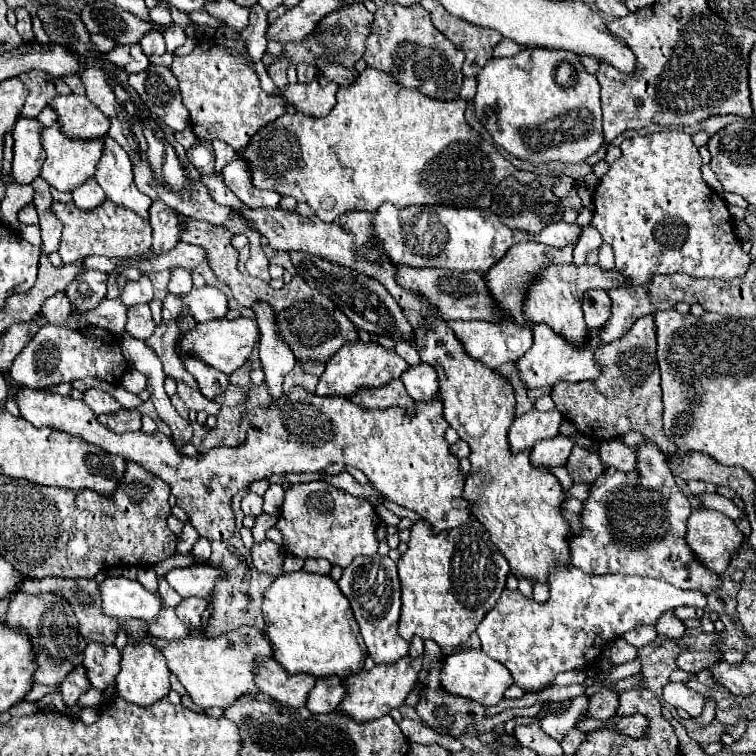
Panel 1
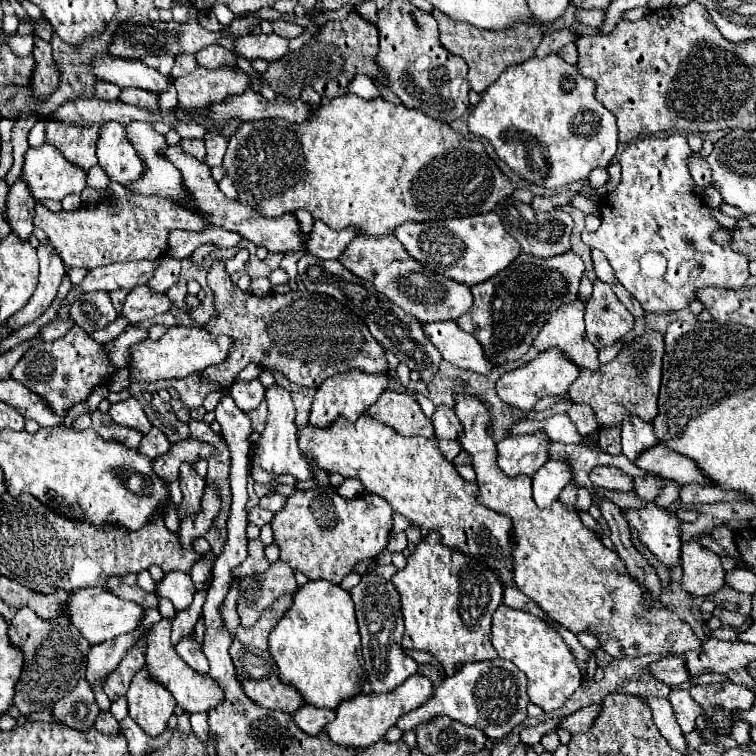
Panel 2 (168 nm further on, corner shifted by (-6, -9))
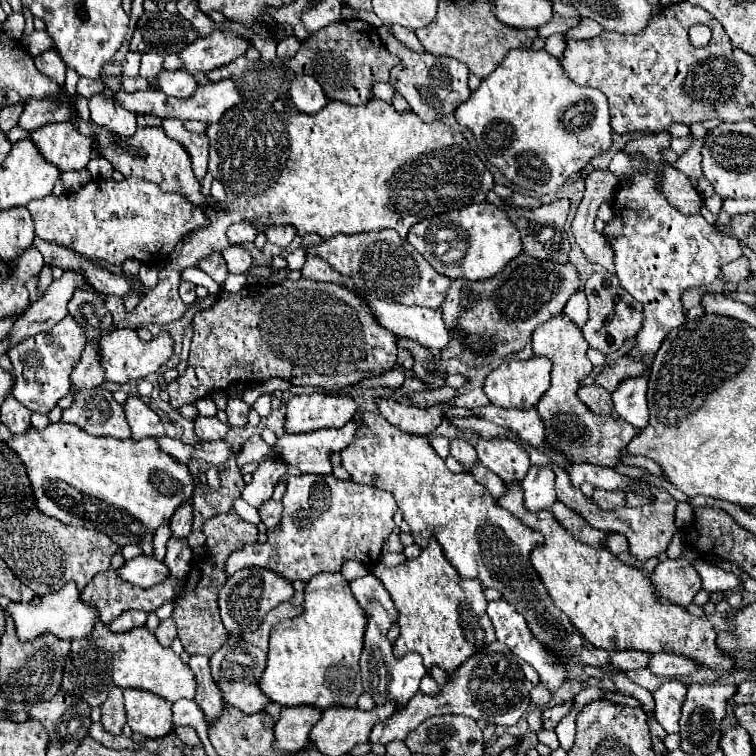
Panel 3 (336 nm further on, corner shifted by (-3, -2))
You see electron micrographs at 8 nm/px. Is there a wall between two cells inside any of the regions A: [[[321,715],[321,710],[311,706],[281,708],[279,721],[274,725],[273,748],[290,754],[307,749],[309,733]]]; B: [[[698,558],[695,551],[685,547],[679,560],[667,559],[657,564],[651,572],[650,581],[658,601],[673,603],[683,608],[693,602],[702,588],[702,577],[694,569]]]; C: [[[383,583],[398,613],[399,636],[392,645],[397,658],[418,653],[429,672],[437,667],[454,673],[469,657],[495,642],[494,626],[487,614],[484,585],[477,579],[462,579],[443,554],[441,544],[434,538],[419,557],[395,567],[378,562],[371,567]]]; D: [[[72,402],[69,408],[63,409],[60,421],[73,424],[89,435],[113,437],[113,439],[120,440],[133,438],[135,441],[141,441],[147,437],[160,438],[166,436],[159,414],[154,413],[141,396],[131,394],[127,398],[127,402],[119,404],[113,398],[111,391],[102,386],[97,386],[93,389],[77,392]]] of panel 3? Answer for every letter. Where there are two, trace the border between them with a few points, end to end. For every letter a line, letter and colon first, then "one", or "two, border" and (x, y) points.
A: one
B: one
C: one
D: two, border (123, 404), (123, 412), (132, 437)

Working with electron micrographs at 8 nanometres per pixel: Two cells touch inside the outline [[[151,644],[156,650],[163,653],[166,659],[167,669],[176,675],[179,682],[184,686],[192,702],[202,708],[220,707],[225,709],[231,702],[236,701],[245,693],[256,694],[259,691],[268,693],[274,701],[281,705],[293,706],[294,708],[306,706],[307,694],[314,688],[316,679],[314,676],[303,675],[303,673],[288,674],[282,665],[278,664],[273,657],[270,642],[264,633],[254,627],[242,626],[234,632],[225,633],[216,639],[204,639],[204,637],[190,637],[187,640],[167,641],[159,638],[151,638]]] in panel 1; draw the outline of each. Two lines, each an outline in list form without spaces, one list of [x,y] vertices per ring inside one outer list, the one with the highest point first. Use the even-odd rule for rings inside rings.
[[[247,626],[220,635],[216,639],[190,637],[179,641],[159,638],[150,640],[155,649],[163,653],[167,669],[180,680],[192,702],[202,708],[216,706],[225,709],[245,693],[258,693],[259,689],[254,682],[256,658],[258,655],[273,656],[270,642],[264,637],[264,633]]]
[[[258,655],[254,682],[259,691],[268,693],[274,701],[294,708],[306,706],[307,694],[314,688],[314,676],[288,674],[273,656]]]

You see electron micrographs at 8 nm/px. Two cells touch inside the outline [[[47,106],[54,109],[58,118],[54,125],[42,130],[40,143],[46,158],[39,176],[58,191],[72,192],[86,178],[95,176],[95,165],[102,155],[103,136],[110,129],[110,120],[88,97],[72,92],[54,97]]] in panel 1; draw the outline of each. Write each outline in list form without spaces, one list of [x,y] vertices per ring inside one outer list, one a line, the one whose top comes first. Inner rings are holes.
[[[70,92],[54,97],[47,106],[54,109],[60,131],[70,140],[97,140],[110,129],[108,117],[85,95]]]
[[[56,122],[51,127],[43,128],[40,143],[46,158],[43,158],[39,176],[50,187],[61,192],[72,192],[76,187],[82,185],[86,178],[95,176],[95,165],[102,155],[103,137],[88,141],[70,140],[69,137],[63,136]]]

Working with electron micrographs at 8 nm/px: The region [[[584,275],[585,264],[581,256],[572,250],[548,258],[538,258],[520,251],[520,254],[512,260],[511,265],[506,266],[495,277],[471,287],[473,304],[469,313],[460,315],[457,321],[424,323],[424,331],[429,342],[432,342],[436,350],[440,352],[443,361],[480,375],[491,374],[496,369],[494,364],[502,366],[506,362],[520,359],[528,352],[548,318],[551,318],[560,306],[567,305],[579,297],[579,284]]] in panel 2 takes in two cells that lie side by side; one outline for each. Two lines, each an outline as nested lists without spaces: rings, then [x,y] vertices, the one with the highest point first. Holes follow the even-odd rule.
[[[572,250],[548,258],[520,251],[511,265],[495,277],[471,287],[472,308],[469,313],[460,315],[457,324],[480,342],[489,362],[502,366],[518,360],[528,352],[548,318],[560,306],[579,297],[579,284],[584,275],[585,264]]]
[[[457,321],[424,323],[424,331],[429,342],[440,352],[443,361],[480,375],[491,374],[496,369],[493,362],[485,357],[480,342],[461,330]]]

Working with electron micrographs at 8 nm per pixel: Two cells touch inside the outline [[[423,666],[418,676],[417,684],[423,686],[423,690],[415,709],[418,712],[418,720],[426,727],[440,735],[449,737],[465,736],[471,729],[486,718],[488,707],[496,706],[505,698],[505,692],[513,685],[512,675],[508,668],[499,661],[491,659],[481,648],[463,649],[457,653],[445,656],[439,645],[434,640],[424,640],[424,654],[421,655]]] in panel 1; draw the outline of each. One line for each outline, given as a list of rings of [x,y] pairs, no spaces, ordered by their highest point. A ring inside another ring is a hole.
[[[424,640],[424,654],[421,655],[423,666],[421,673],[418,676],[417,684],[423,686],[423,690],[415,709],[418,712],[418,720],[426,727],[430,727],[432,731],[440,735],[449,737],[465,736],[471,729],[486,718],[488,711],[483,708],[482,704],[477,704],[469,700],[463,700],[463,697],[451,696],[450,693],[443,692],[439,686],[440,671],[443,666],[445,655],[442,654],[439,645],[434,640]]]
[[[481,648],[463,649],[445,656],[439,677],[439,686],[443,692],[482,704],[483,708],[500,704],[505,698],[506,690],[512,685],[512,675],[508,668],[499,661],[491,659]]]

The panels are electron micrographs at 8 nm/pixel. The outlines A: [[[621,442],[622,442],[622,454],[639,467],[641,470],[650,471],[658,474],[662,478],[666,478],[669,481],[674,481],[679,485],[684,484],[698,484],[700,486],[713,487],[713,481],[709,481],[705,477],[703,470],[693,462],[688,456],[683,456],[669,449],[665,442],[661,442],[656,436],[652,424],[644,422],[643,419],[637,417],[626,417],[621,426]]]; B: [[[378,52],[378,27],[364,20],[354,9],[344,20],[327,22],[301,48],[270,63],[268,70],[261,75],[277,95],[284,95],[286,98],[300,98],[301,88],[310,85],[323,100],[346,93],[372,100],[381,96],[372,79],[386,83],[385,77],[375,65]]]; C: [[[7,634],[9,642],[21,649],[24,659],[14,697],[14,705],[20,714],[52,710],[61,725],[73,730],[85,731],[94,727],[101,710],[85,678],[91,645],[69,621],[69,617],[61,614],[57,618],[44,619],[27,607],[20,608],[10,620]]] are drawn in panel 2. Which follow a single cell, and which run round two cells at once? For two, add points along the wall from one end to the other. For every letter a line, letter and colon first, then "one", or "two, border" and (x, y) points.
A: two, border (659, 443), (657, 442), (643, 450), (636, 457), (635, 463)
B: two, border (371, 79), (367, 75), (357, 74), (347, 84), (347, 92)
C: two, border (84, 677), (82, 676), (52, 709)

